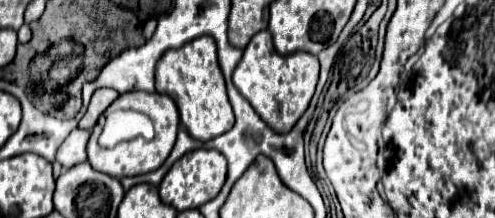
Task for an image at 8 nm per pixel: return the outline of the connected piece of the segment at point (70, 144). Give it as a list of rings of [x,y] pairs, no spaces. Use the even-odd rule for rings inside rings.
[[[73,129],[69,133],[69,137],[63,141],[63,145],[59,147],[57,151],[57,161],[69,169],[77,163],[83,163],[87,161],[87,153],[85,153],[85,145],[87,145],[87,139],[89,139],[89,131],[85,129]]]

